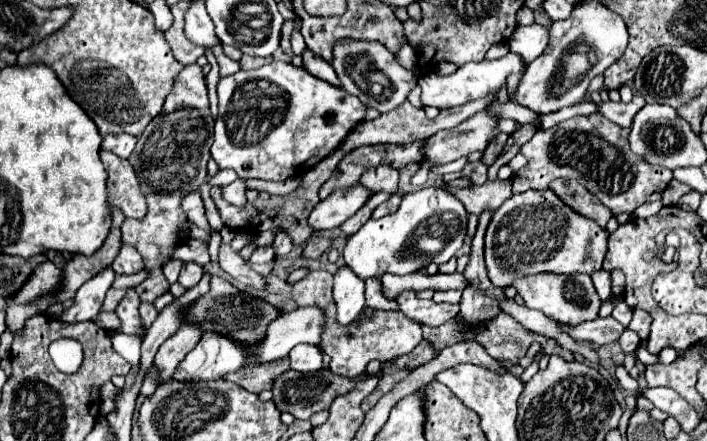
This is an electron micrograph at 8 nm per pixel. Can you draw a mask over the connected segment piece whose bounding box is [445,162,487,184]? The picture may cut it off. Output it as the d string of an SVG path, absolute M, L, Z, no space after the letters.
M473 162L473 164L467 164L461 172L455 172L455 174L447 174L445 176L445 182L453 180L453 178L469 178L473 184L483 184L483 180L487 180L487 166L481 164L481 162Z

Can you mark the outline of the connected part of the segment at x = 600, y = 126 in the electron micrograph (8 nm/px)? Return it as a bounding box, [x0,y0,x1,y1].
[513,112,671,214]

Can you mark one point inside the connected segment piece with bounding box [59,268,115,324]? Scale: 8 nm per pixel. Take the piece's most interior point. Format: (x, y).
(89, 298)

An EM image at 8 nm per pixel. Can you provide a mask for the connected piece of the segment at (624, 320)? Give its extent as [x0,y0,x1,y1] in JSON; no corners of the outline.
[613,300,631,328]

